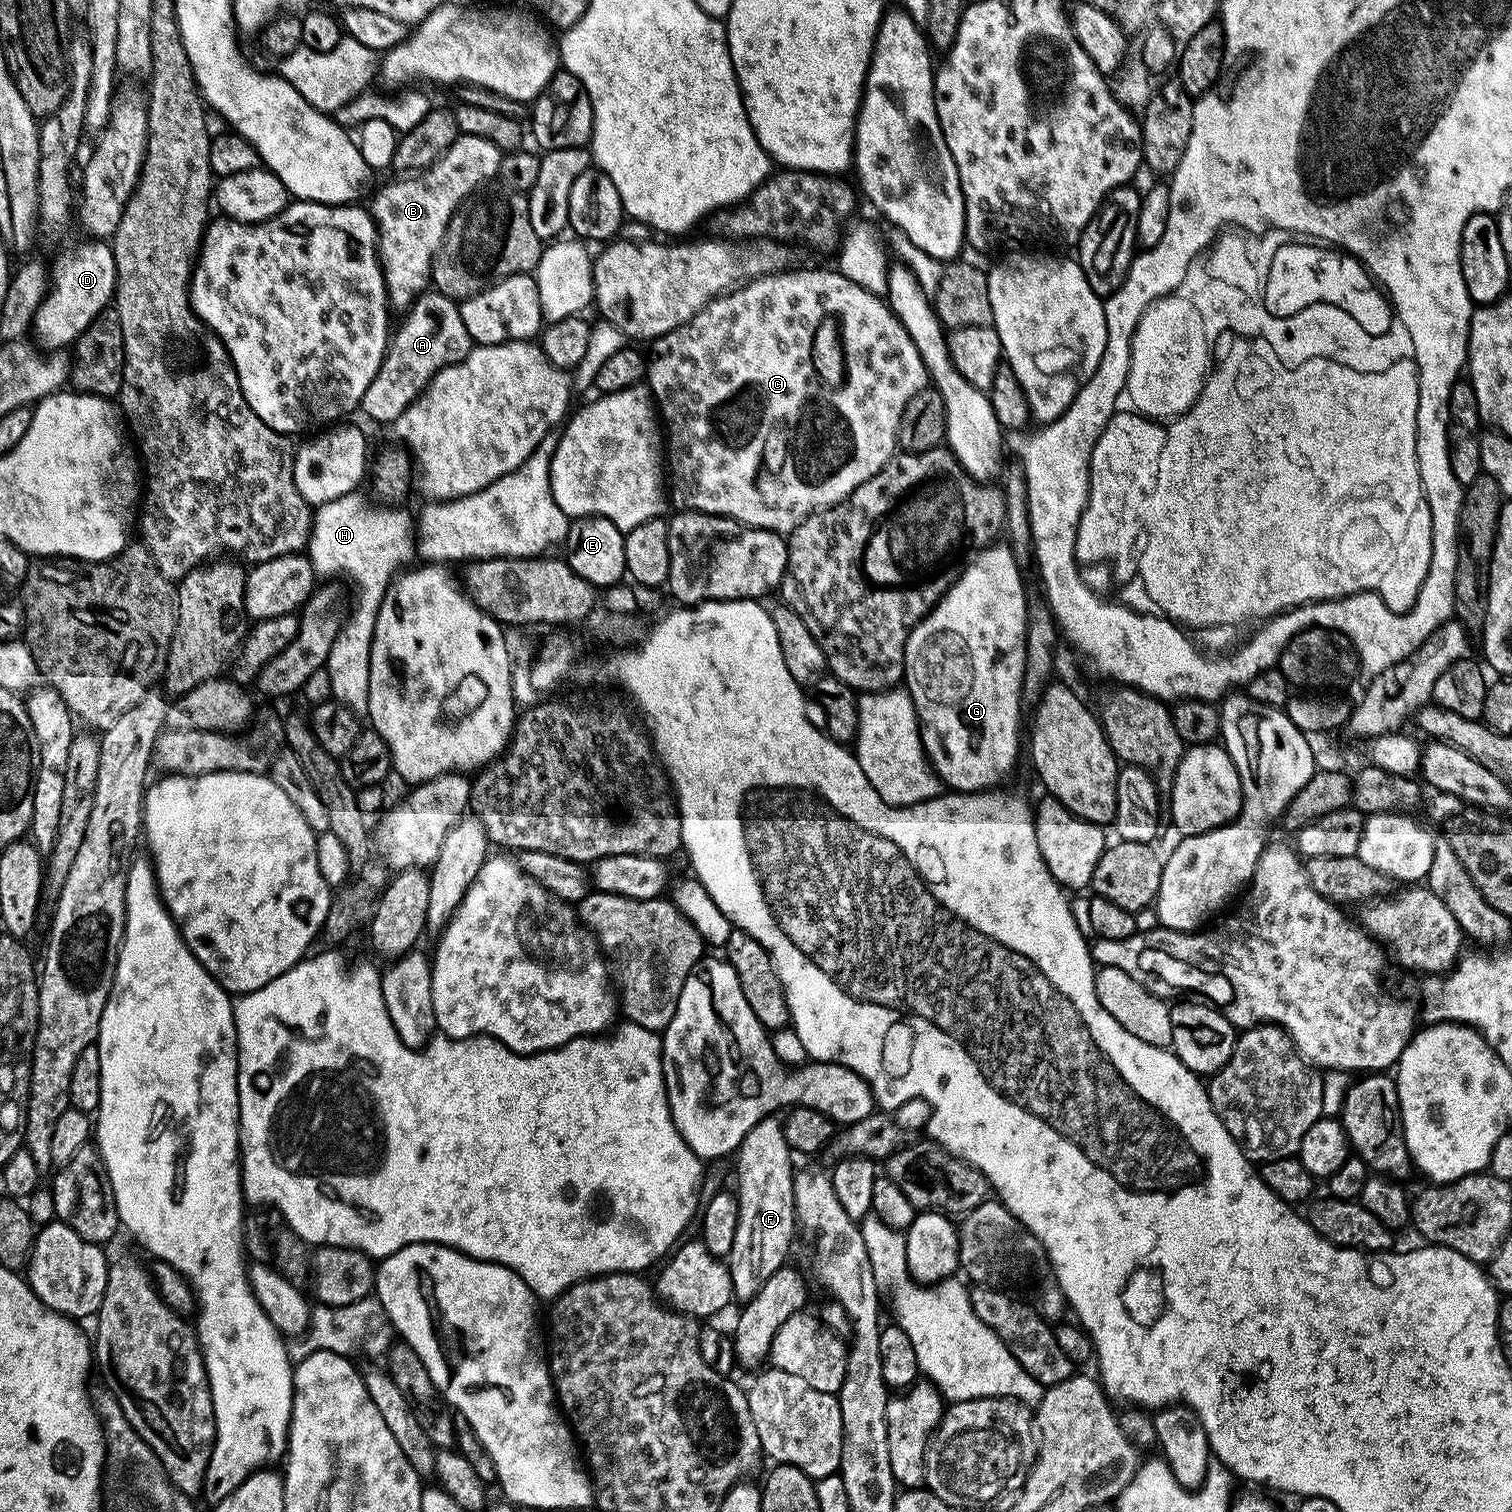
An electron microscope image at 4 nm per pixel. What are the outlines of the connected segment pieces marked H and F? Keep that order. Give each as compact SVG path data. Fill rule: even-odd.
M360 490L352 491L317 507L312 517L312 534L308 537L306 545L306 555L312 563L317 577L340 578L336 576L349 576L356 583L356 609L353 610L349 620L347 617L343 621L338 638L334 642L334 646L330 648L326 667L330 674L332 700L337 704L344 704L350 711L357 714L364 714L368 711L368 703L370 702L370 650L374 638L374 626L378 618L380 603L384 600L386 586L393 583L394 577L401 569L411 565L417 559L417 521L414 519L413 513L410 514L406 509L400 508L404 506L375 508L361 492Z
M776 1114L762 1118L758 1126L753 1126L734 1153L738 1224L726 1263L730 1270L732 1295L737 1301L754 1298L770 1279L770 1274L785 1267L787 1260L784 1259L792 1248L792 1239L798 1236L792 1159L794 1153L786 1142L781 1117Z

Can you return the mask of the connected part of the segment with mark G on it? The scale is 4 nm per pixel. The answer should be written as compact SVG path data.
M993 542L975 555L947 594L916 623L904 655L903 683L916 707L924 753L941 785L953 792L987 792L1003 785L1020 756L1020 704L1030 596L1024 593L1021 561L1014 558L1007 543Z

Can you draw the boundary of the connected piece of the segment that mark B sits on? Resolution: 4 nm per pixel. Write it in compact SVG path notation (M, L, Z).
M461 134L442 158L424 171L392 178L396 180L375 189L376 197L370 203L370 211L372 221L376 223L376 251L380 253L388 303L393 309L407 310L417 296L429 291L432 263L442 246L452 215L469 196L491 181L488 179L496 176L501 155L494 142Z

